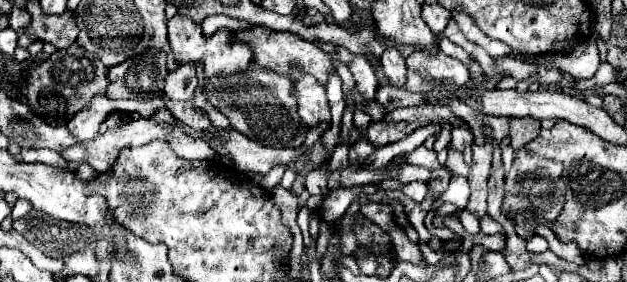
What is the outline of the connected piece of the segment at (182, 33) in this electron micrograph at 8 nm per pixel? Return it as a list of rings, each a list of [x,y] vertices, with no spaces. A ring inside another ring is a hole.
[[[175,16],[173,20],[167,22],[169,26],[169,42],[171,42],[171,50],[175,54],[175,62],[185,64],[185,62],[195,62],[195,60],[203,60],[204,73],[207,78],[213,76],[229,76],[235,72],[245,72],[249,68],[251,58],[251,48],[245,42],[239,42],[237,38],[231,38],[231,30],[221,28],[209,37],[201,34],[201,26],[195,24],[189,18],[183,16]]]

